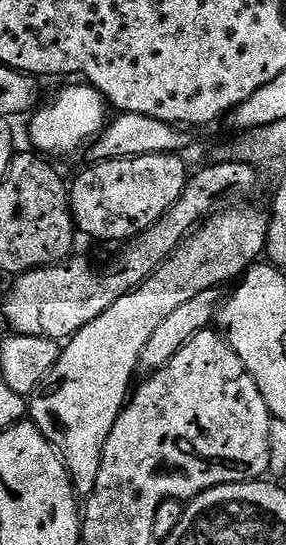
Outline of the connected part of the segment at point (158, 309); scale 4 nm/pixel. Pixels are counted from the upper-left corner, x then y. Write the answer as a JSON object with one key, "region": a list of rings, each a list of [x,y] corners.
{"region":[[[237,207],[226,208],[224,211],[214,213],[212,217],[205,218],[193,230],[192,239],[182,241],[177,250],[150,277],[147,277],[145,282],[115,303],[111,303],[111,307],[107,307],[107,311],[103,311],[99,319],[91,319],[87,327],[83,327],[64,342],[55,367],[47,375],[41,388],[28,398],[28,416],[61,457],[78,498],[88,499],[95,491],[95,482],[99,479],[99,463],[103,463],[103,447],[107,447],[107,435],[111,435],[119,415],[125,409],[131,396],[131,386],[134,384],[133,372],[138,372],[143,347],[147,347],[159,323],[163,323],[163,319],[167,319],[167,315],[172,315],[182,303],[195,299],[199,291],[224,286],[224,281],[236,282],[244,276],[246,270],[258,264],[260,257],[257,256],[265,253],[270,214],[266,210],[264,213],[261,209],[233,208]]]}

